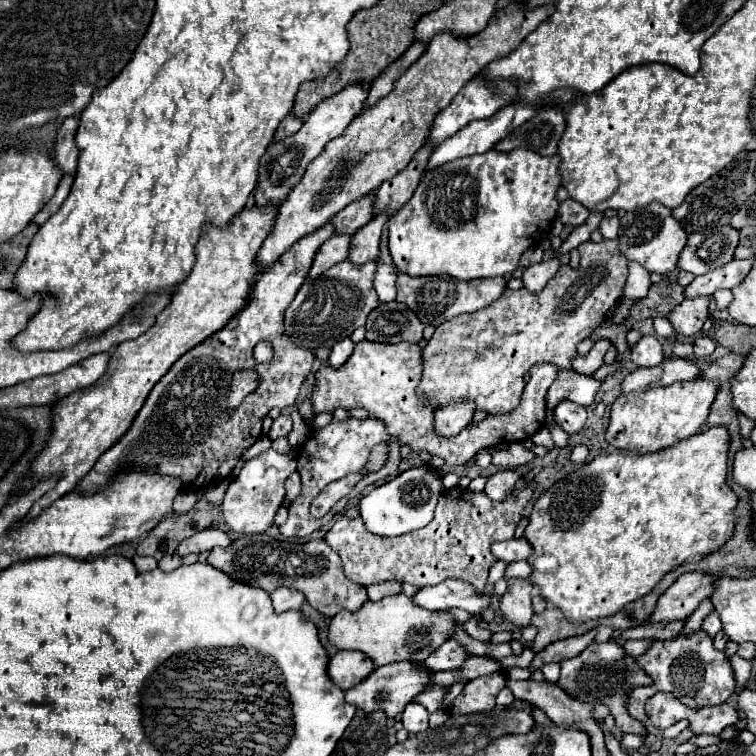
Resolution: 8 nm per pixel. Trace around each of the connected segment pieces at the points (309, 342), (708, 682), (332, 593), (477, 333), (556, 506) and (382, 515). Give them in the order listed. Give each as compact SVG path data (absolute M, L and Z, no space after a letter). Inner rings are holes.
M342 261L334 267L330 267L326 273L312 281L304 281L300 291L296 293L294 301L286 309L284 317L284 327L286 337L308 349L318 349L318 347L334 347L334 343L342 341L344 337L350 337L354 329L362 327L366 323L366 317L372 309L380 305L378 293L374 291L372 279L374 279L374 261L364 263L362 267L352 265L350 261Z
M696 631L694 635L688 635L688 637L680 635L680 637L666 639L666 641L654 641L652 647L642 657L638 657L638 665L654 679L654 683L650 687L638 687L636 691L630 693L628 711L634 719L644 723L648 733L654 733L654 735L664 737L664 739L676 737L680 731L684 731L688 727L688 721L678 721L672 727L662 729L662 731L652 727L652 723L648 721L648 717L644 713L644 703L646 703L648 697L652 697L658 691L670 691L686 707L698 709L698 707L706 707L706 705L726 703L736 689L734 671L730 667L730 661L726 659L724 651L714 649L712 639L704 631Z
M246 535L236 539L230 547L214 547L208 555L208 563L228 577L240 583L250 583L254 587L264 589L266 593L276 591L278 587L292 587L306 595L308 603L320 611L322 615L334 617L336 613L348 609L360 609L360 605L368 599L366 589L356 585L344 575L344 567L340 555L332 551L326 541L308 541L308 543L286 543L278 541L270 535ZM306 571L322 571L322 573L306 573Z
M602 239L600 243L586 241L578 247L578 251L580 265L576 269L562 265L540 293L530 293L524 287L518 291L506 287L492 305L472 315L456 315L436 327L432 339L422 351L424 371L418 385L418 395L436 409L456 401L472 401L474 411L480 409L486 415L506 415L520 405L524 391L522 377L534 363L556 363L560 369L572 371L572 359L578 355L576 345L590 337L590 333L608 319L610 309L622 299L622 289L628 277L628 259L624 253L620 253L616 239Z
M724 427L706 429L694 437L678 441L674 447L668 447L668 449L664 449L660 453L652 453L652 455L632 455L632 453L618 453L618 451L596 455L580 471L572 471L568 477L558 481L552 489L544 491L544 495L534 503L534 507L552 507L552 513L550 511L548 513L532 511L530 523L524 531L524 539L534 549L532 557L528 559L528 563L532 566L532 573L530 573L532 585L538 587L540 595L546 601L554 603L564 613L564 617L568 617L568 621L602 619L602 617L610 617L610 615L618 613L626 603L630 603L630 601L646 595L648 591L652 591L656 587L656 583L660 581L660 577L666 575L668 571L676 569L678 565L684 565L686 561L694 559L696 555L714 553L716 549L720 549L728 541L728 537L734 531L732 509L736 507L736 495L726 485L726 461L728 461L728 433Z
M428 465L414 467L414 469L400 473L392 481L384 483L380 487L374 487L368 495L364 495L358 505L360 517L364 519L366 529L374 535L380 535L380 537L404 535L404 533L410 533L414 529L428 525L432 521L434 507L436 507L436 501L442 495L442 491L444 491L442 477L436 469L432 469Z

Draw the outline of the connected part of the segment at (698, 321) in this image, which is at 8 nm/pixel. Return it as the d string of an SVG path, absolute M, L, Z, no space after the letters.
M710 297L684 299L678 307L674 307L674 311L668 315L668 319L672 321L674 329L680 335L686 335L686 337L696 335L710 315L708 307L710 307Z

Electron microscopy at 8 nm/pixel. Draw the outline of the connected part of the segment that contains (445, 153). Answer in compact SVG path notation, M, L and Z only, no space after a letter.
M512 103L512 105L506 105L504 109L500 109L500 113L494 113L492 117L488 117L488 119L468 123L468 129L460 129L460 133L452 135L448 141L444 141L444 145L440 145L440 147L434 149L434 153L430 155L430 161L428 161L428 165L426 165L426 171L428 171L428 169L436 169L436 167L444 165L446 161L454 161L454 159L458 159L458 157L468 157L468 155L476 155L476 153L486 153L486 151L490 151L496 141L504 139L512 129L516 129L518 125L522 125L524 121L528 121L534 113L536 113L536 109L530 107L530 105Z

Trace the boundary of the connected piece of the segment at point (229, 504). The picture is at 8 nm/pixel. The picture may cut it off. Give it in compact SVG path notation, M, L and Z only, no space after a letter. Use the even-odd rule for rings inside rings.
M272 447L258 457L246 461L240 475L234 483L230 483L224 495L224 523L236 533L264 533L266 529L270 529L280 505L284 503L284 481L292 471L296 471L296 459L282 455Z

